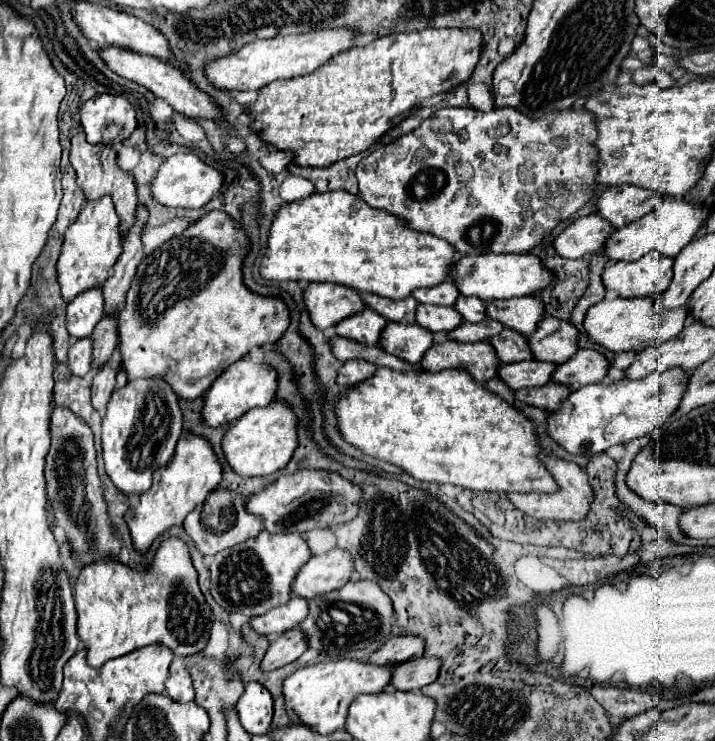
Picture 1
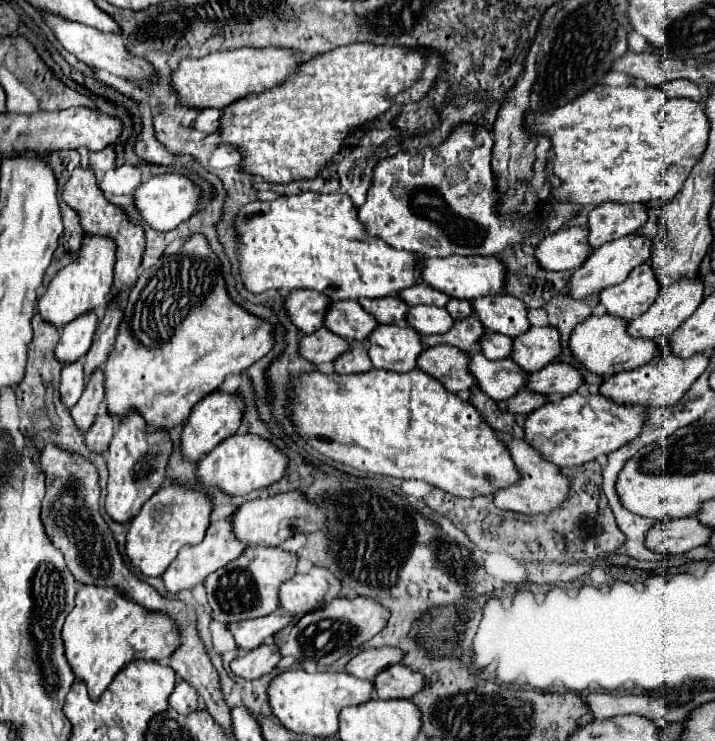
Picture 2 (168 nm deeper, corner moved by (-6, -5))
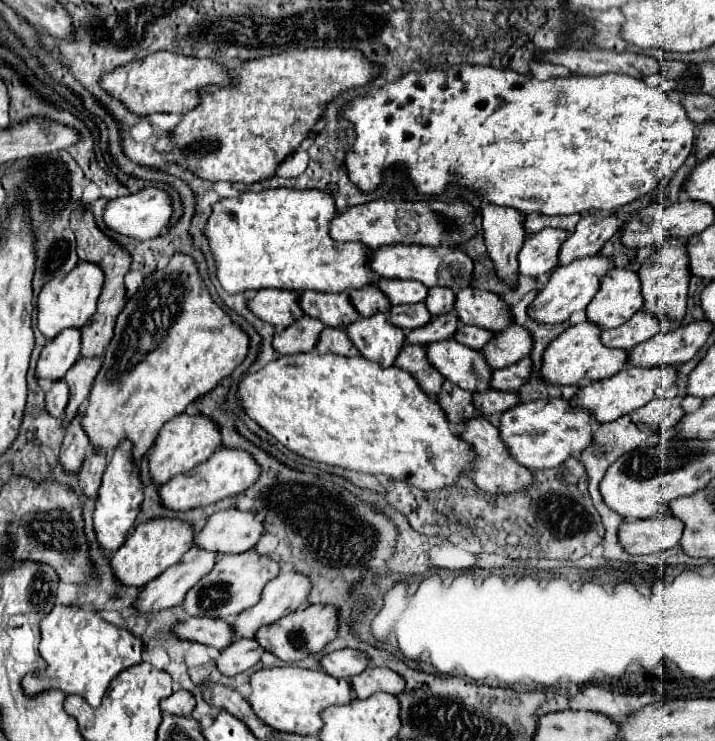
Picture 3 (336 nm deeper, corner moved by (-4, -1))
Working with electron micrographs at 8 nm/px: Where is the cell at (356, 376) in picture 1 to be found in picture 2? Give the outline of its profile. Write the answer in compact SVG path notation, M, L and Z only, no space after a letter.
M352 342L352 350L342 354L336 362L334 362L336 374L362 374L362 372L370 372L374 370L366 346L360 342Z

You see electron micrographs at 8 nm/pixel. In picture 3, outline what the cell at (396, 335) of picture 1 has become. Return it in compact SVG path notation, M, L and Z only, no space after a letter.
M386 314L358 318L348 326L348 338L364 358L382 366L392 366L396 354L406 342L404 332L388 322Z

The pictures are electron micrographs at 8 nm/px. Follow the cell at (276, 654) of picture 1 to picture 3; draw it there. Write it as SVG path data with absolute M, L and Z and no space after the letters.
M238 638L224 650L220 650L220 656L216 658L216 668L226 676L236 676L260 662L262 648L256 640Z

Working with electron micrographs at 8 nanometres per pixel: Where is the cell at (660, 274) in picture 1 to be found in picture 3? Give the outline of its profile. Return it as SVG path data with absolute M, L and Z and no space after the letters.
M612 268L600 278L598 294L586 306L588 322L608 330L622 326L640 310L640 280L632 270Z

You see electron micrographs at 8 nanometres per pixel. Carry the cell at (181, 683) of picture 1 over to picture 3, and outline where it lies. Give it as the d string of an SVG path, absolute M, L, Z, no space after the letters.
M180 690L180 692L176 692L170 698L166 698L166 700L160 702L160 710L162 712L174 714L174 716L186 716L186 718L192 714L194 706L196 706L196 700L186 690Z

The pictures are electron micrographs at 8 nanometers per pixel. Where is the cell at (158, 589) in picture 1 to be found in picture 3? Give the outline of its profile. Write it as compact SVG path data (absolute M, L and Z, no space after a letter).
M54 606L42 622L40 654L46 668L26 674L22 680L22 690L28 698L46 690L64 690L66 694L82 696L92 708L96 708L100 706L110 680L118 672L142 662L142 642L126 628L106 622L92 608Z

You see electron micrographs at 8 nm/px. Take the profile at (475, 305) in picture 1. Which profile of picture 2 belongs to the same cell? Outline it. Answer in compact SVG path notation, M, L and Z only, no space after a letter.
M456 298L446 304L446 310L448 310L448 314L450 314L454 320L468 318L468 316L474 312L470 300L456 300Z

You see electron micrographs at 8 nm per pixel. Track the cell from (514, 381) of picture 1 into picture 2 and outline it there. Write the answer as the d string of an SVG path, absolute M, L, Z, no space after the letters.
M478 348L472 350L472 362L470 370L478 378L478 388L486 392L494 400L508 400L516 392L526 388L528 372L520 370L520 366L514 366L510 360L502 362L490 362Z

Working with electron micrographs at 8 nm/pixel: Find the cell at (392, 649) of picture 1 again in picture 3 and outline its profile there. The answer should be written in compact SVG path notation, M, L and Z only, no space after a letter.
M344 648L344 650L336 650L326 654L320 660L320 668L334 676L334 678L352 678L360 672L364 672L368 668L368 656L360 650L352 650L352 648Z

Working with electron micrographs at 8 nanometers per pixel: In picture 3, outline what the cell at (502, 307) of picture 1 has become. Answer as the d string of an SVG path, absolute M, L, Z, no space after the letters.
M462 288L456 294L454 304L454 312L458 314L458 320L462 324L480 326L490 332L500 332L512 322L506 308L508 306L500 302L500 296L480 288Z

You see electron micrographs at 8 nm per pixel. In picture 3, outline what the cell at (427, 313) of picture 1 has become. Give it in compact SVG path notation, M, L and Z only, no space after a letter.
M424 302L420 304L402 304L402 306L392 306L390 308L390 322L398 328L402 328L404 332L414 330L416 326L424 326L424 322L428 322L428 318L432 318L424 306Z

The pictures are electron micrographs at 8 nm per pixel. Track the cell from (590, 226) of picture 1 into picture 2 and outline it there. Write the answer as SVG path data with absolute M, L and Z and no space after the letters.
M574 226L546 236L536 248L536 258L546 270L576 270L590 254L588 230Z

